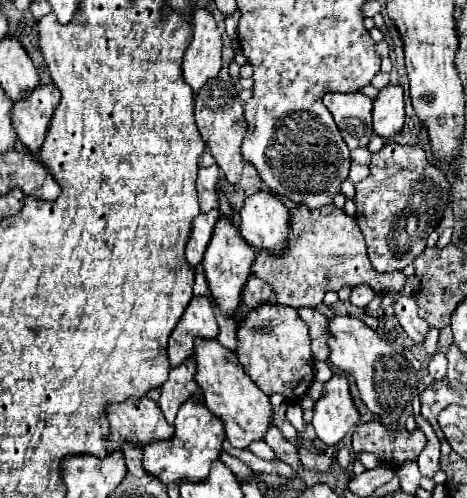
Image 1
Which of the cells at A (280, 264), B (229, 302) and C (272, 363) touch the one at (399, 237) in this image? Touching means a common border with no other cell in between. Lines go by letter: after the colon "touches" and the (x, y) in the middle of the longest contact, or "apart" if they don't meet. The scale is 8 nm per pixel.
A: touches (367, 252)
B: apart
C: apart

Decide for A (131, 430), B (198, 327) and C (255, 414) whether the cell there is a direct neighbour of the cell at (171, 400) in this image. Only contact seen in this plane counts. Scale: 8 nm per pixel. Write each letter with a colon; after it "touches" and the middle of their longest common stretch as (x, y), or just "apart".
A: touches (163, 414)
B: touches (182, 361)
C: touches (194, 373)

